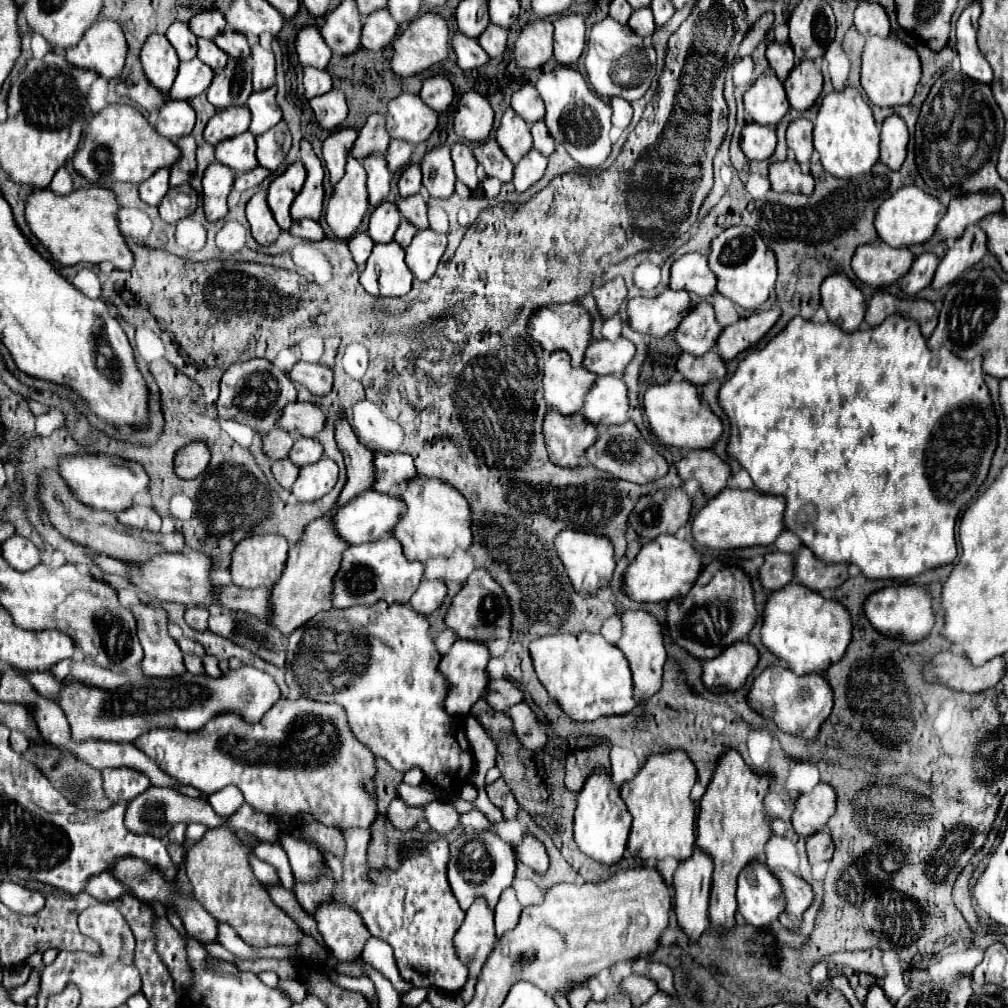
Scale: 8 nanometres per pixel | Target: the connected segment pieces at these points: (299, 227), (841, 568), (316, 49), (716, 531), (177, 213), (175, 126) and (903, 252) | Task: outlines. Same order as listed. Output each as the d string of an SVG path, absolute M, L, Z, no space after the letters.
M303 218L303 220L293 222L293 226L291 226L289 232L295 234L295 236L299 236L299 238L313 240L313 242L325 238L325 230L321 228L321 224L315 222L315 220L311 220L311 218Z
M801 546L795 552L795 580L815 592L825 592L841 586L849 578L849 566L851 564L823 564L821 560L815 560L815 554L807 546Z
M303 26L297 32L295 48L299 54L299 62L303 66L315 66L315 68L327 68L331 60L331 48L323 44L323 36L319 36L317 26Z
M725 488L695 516L693 536L699 544L709 548L745 548L745 546L769 546L785 530L783 512L787 502L783 496L767 496L759 490Z
M191 186L169 188L167 196L163 196L159 204L159 214L167 224L177 224L181 218L191 216L197 210L197 204L199 204L197 192Z
M169 100L159 110L157 120L157 132L161 136L167 136L169 140L177 140L181 136L191 134L195 124L195 110L187 100Z
M883 242L859 246L853 256L853 270L857 278L873 288L885 288L905 276L915 256L907 248L887 248Z

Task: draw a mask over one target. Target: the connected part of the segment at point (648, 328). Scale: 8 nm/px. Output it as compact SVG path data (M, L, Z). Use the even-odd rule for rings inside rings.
M665 290L655 298L633 298L627 306L629 326L635 332L663 338L673 332L691 310L691 296L683 290Z

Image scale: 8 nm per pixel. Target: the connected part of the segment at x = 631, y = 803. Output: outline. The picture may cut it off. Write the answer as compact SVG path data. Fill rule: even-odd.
M683 750L667 754L651 754L639 774L621 786L621 796L631 810L633 826L629 834L629 850L641 860L663 860L673 856L687 860L695 846L695 802L689 798L697 778L695 764Z

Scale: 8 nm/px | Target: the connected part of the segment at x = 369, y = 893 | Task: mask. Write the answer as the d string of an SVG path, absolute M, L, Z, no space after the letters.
M353 828L353 830L343 830L343 834L345 834L345 840L347 840L347 852L345 852L345 858L343 858L343 882L335 882L333 876L331 876L331 870L325 870L325 876L323 876L317 884L299 884L299 882L297 882L297 884L295 884L295 894L297 894L297 900L299 900L301 908L303 908L305 912L315 914L315 910L317 910L323 902L329 902L331 896L335 894L337 900L341 900L341 902L345 902L345 904L351 904L351 906L363 916L365 926L369 928L369 932L371 932L375 938L385 940L385 942L395 950L395 960L397 960L397 966L399 966L399 974L401 974L401 978L403 978L405 982L409 982L409 984L413 984L413 986L437 986L439 990L445 990L445 992L457 992L457 990L461 990L463 984L465 984L465 980L467 980L467 968L459 962L451 940L453 940L455 932L459 930L465 914L463 914L463 910L459 908L459 904L457 904L457 900L455 900L455 896L453 896L453 892L451 892L451 888L449 888L449 880L447 880L449 844L447 844L445 840L435 840L435 842L409 842L409 844L407 844L407 852L403 854L403 864L401 864L397 870L389 870L389 868L385 868L385 870L369 870L369 868L367 868L367 862L365 862L365 850L367 850L371 832L365 830L365 828Z

